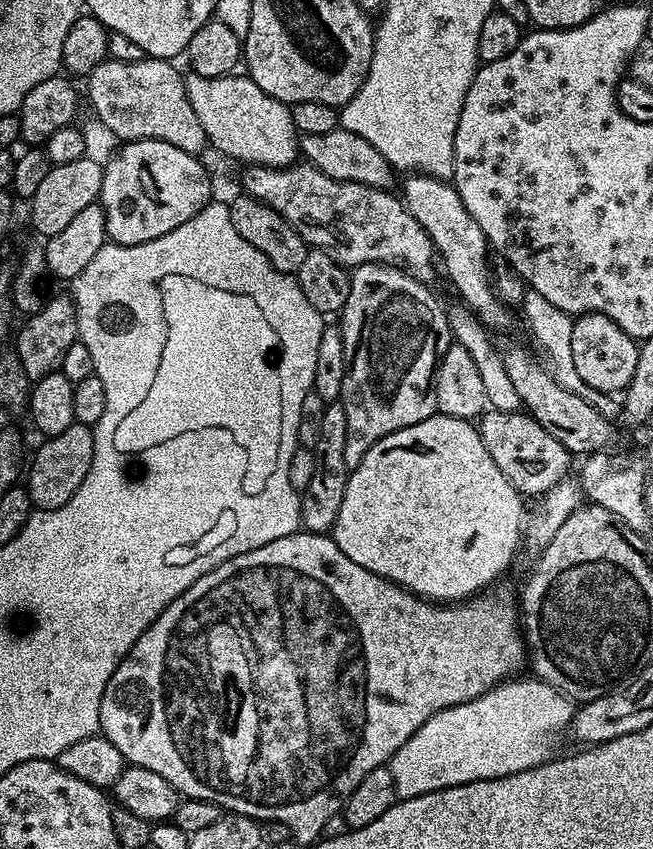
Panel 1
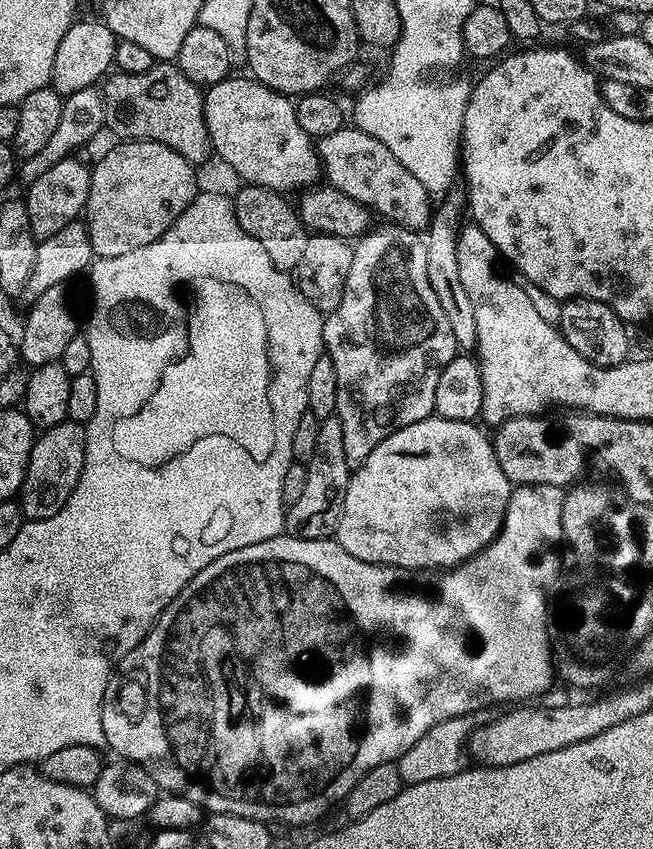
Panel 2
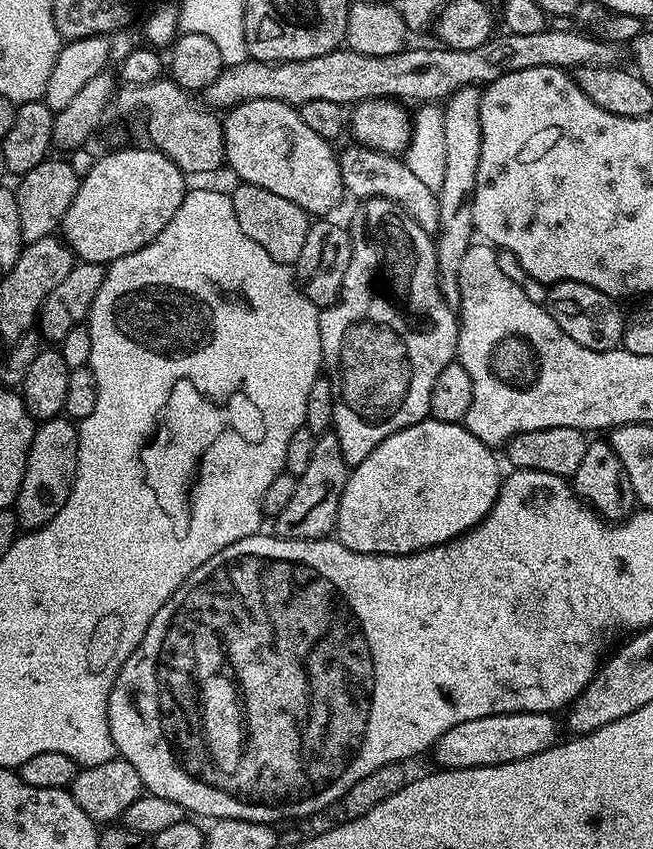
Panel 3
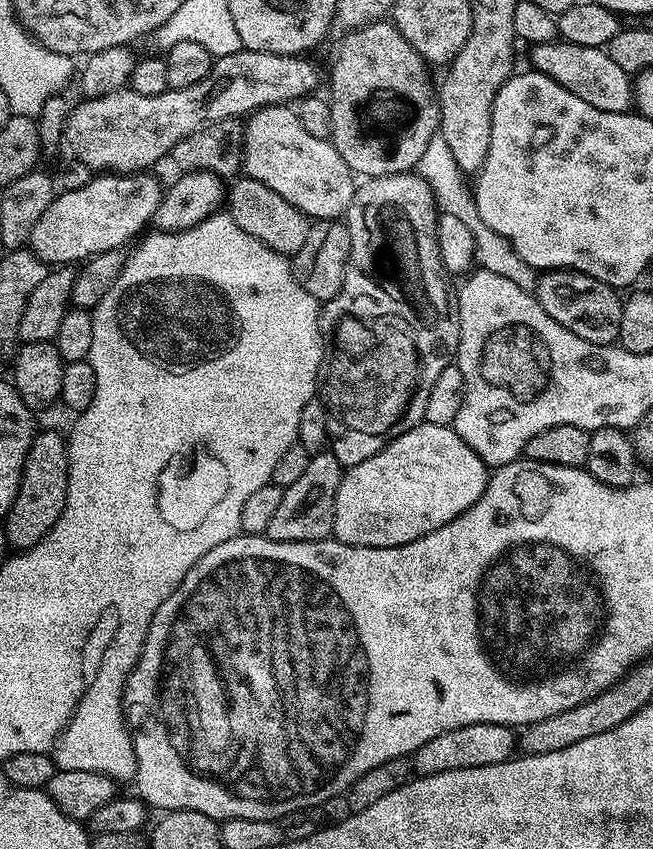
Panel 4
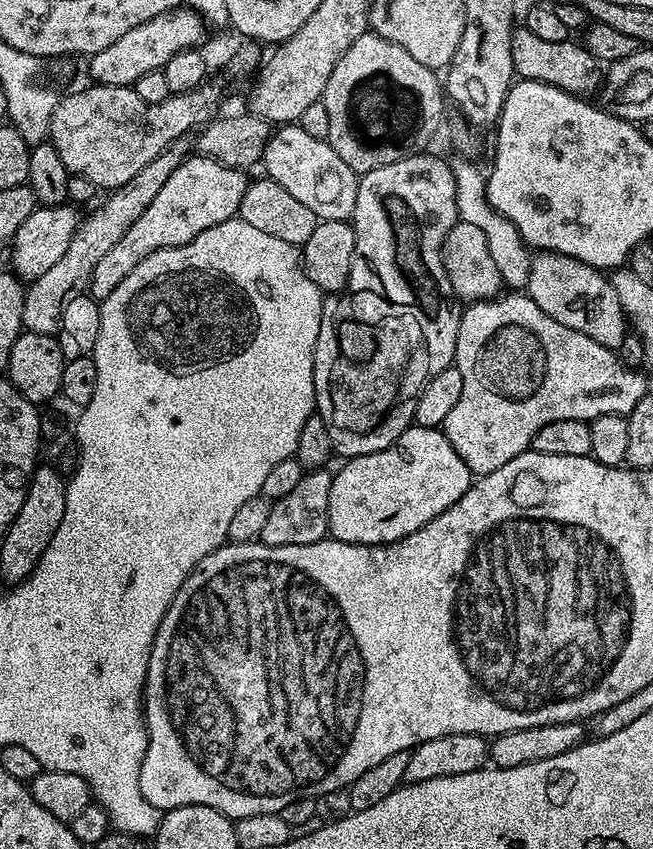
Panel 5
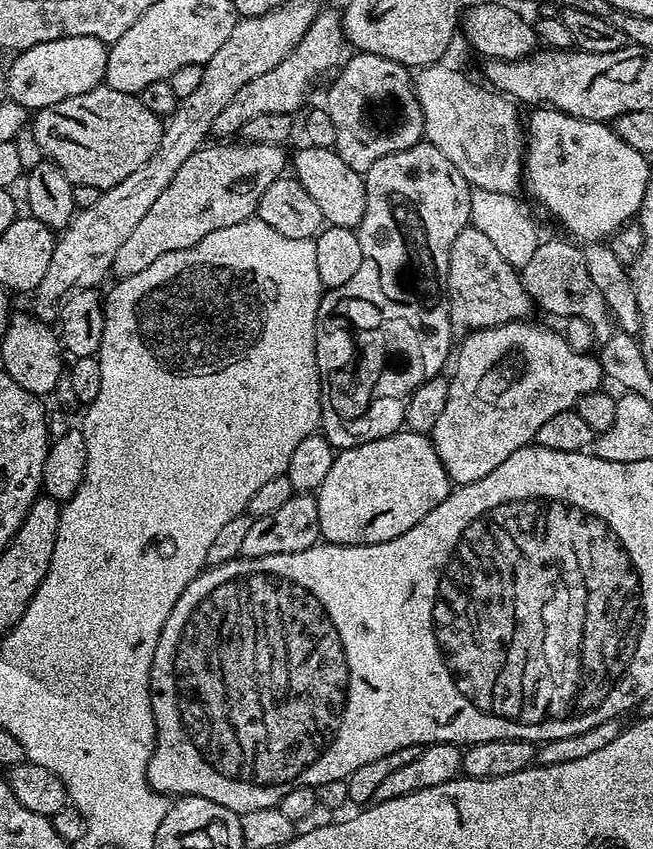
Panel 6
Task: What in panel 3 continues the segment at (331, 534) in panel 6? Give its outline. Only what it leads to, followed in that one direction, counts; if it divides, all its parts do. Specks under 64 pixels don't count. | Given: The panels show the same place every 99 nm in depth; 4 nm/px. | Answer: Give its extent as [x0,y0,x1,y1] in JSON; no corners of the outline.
[335,418,502,556]

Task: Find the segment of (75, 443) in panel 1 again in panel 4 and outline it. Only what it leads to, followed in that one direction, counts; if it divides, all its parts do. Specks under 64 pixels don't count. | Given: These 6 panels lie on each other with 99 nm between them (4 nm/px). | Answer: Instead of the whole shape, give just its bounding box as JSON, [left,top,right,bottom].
[2,431,68,550]

